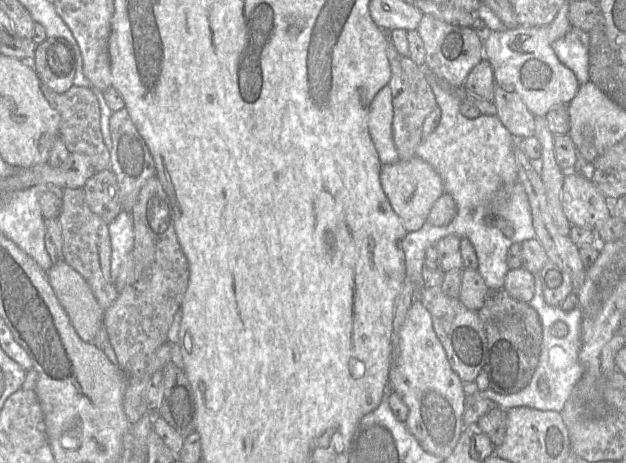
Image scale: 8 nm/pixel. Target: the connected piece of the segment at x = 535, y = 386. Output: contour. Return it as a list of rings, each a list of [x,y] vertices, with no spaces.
[[[535,276],[534,283],[535,293],[528,304],[536,310],[541,320],[542,347],[539,362],[530,383],[515,394],[501,395],[489,388],[488,375],[483,369],[475,380],[480,390],[477,395],[480,398],[492,400],[503,410],[525,406],[541,411],[562,412],[573,389],[584,375],[583,366],[579,361],[581,310],[579,307],[575,307],[571,311],[564,311],[560,306],[548,305],[543,295],[539,276]]]

